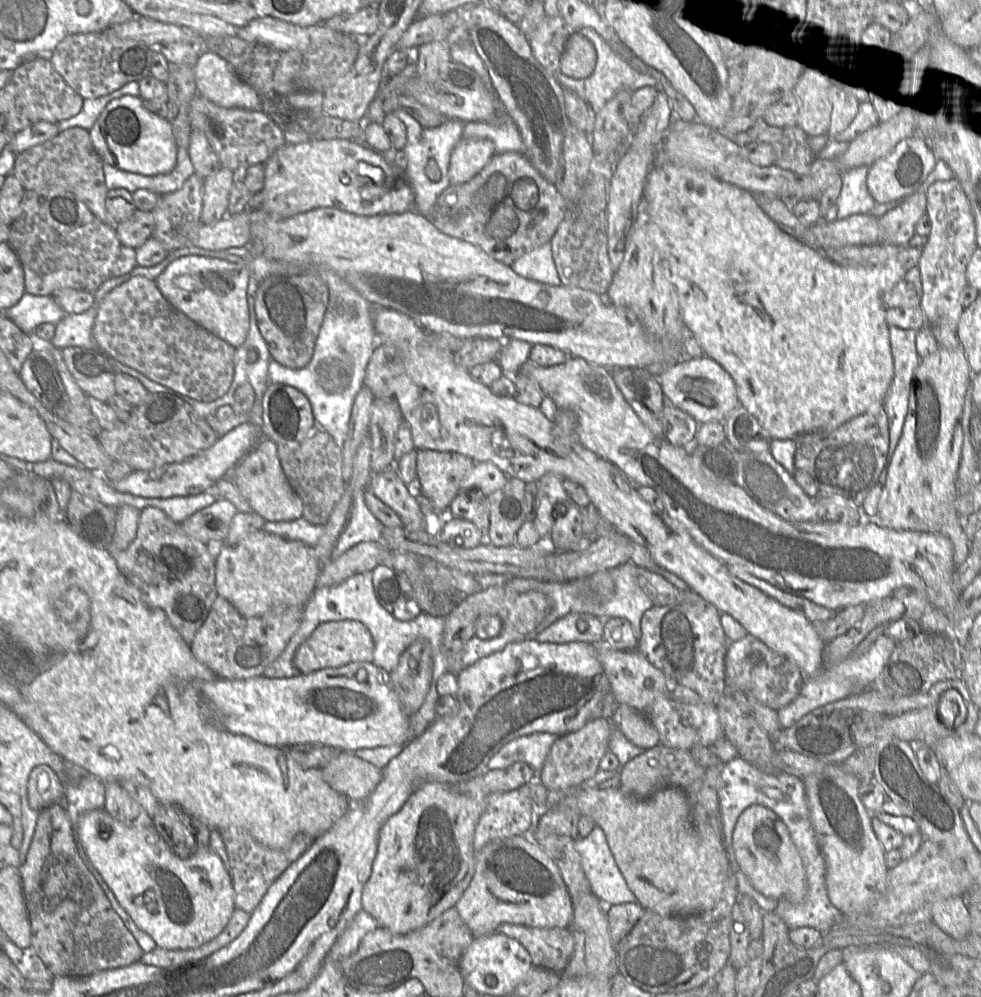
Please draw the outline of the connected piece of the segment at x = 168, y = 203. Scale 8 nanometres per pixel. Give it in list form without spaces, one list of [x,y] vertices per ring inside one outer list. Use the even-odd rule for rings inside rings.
[[[194,173],[181,189],[159,195],[158,203],[152,211],[155,220],[153,238],[158,240],[169,253],[194,244],[196,233],[202,225],[203,181],[197,173]]]

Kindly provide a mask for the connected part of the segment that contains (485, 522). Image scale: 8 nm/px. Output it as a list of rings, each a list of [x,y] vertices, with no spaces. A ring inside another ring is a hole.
[[[477,487],[461,490],[451,502],[448,516],[468,520],[486,535],[490,525],[488,499]]]

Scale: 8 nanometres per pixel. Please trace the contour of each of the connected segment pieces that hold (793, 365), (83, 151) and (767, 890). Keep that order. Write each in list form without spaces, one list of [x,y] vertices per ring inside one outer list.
[[[662,151],[658,152],[658,157],[655,159],[653,165],[651,166],[646,181],[643,188],[643,197],[642,197],[642,210],[646,213],[650,222],[656,224],[662,231],[664,237],[669,246],[669,253],[664,252],[664,257],[659,252],[660,261],[661,261],[661,269],[665,275],[665,277],[670,281],[670,283],[674,286],[677,296],[678,302],[682,313],[683,321],[686,327],[693,333],[701,348],[704,351],[704,355],[712,358],[716,362],[718,362],[733,378],[734,383],[736,385],[736,393],[738,397],[739,404],[747,409],[747,411],[752,414],[761,424],[763,428],[765,428],[772,439],[791,439],[798,443],[798,441],[805,439],[819,439],[823,438],[827,434],[835,431],[841,425],[851,420],[852,418],[859,416],[865,412],[867,412],[873,405],[878,405],[883,403],[885,395],[890,387],[890,384],[894,375],[894,363],[893,356],[891,352],[890,339],[889,339],[889,327],[886,322],[886,307],[883,303],[884,294],[894,287],[896,283],[898,283],[911,268],[918,266],[919,259],[922,253],[921,247],[911,247],[905,246],[900,247],[898,253],[889,259],[885,264],[880,266],[858,266],[858,265],[841,265],[837,264],[831,260],[829,260],[825,255],[823,255],[820,251],[817,251],[798,239],[790,236],[782,229],[778,227],[778,225],[761,209],[758,204],[757,197],[749,191],[746,191],[736,185],[731,183],[722,181],[712,175],[710,172],[706,170],[702,170],[693,166],[679,164],[667,159]]]
[[[72,127],[59,132],[42,144],[17,154],[13,174],[25,190],[65,189],[72,192],[100,221],[112,225],[106,210],[108,189],[103,163],[92,144],[89,131],[81,127]]]
[[[759,804],[746,808],[735,824],[731,849],[733,871],[742,872],[758,892],[793,904],[803,902],[807,882],[802,859],[787,826],[772,810]]]

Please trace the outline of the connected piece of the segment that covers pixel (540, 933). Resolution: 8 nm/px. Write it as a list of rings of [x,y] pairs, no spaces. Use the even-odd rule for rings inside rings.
[[[502,923],[497,932],[519,941],[529,952],[533,966],[562,973],[572,958],[575,940],[569,928],[537,928]]]

